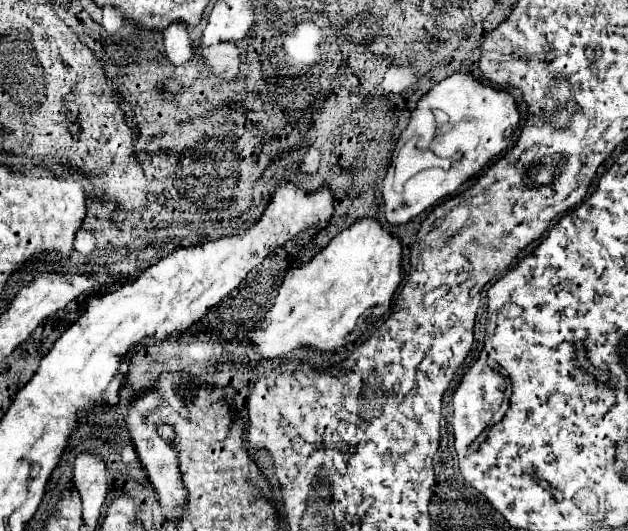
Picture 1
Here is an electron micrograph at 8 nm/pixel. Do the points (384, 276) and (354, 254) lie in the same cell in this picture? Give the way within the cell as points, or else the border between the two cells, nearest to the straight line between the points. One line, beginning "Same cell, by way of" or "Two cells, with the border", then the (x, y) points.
Same cell, by way of (371, 266)

